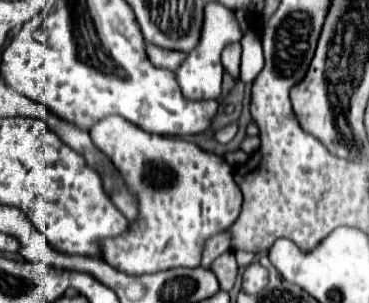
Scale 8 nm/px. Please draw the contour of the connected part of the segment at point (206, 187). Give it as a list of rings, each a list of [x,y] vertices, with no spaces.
[[[106,117],[98,121],[90,129],[90,137],[94,145],[100,147],[110,157],[114,167],[124,177],[128,189],[136,193],[136,203],[140,205],[140,213],[136,221],[128,225],[126,233],[122,233],[120,239],[108,239],[104,241],[104,245],[100,245],[104,247],[104,259],[112,267],[128,275],[144,275],[176,267],[200,266],[204,241],[228,229],[240,213],[242,193],[234,183],[232,167],[222,157],[208,153],[190,141],[146,133],[122,117]]]

